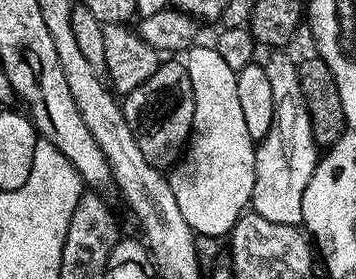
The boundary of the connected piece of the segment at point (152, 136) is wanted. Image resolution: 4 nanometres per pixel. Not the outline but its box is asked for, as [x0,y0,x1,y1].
[122,62,196,168]

